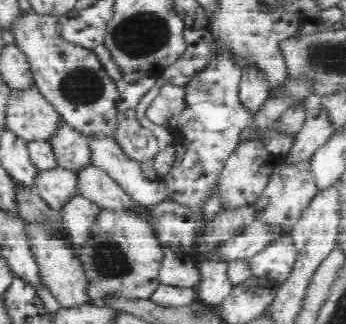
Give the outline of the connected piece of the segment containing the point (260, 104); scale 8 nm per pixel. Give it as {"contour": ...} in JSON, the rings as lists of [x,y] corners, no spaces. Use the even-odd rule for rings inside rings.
{"contour":[[[242,68],[243,75],[239,84],[238,98],[240,104],[248,110],[248,115],[252,118],[262,112],[264,105],[269,99],[268,85],[264,82],[264,77],[256,73],[256,69]]]}

